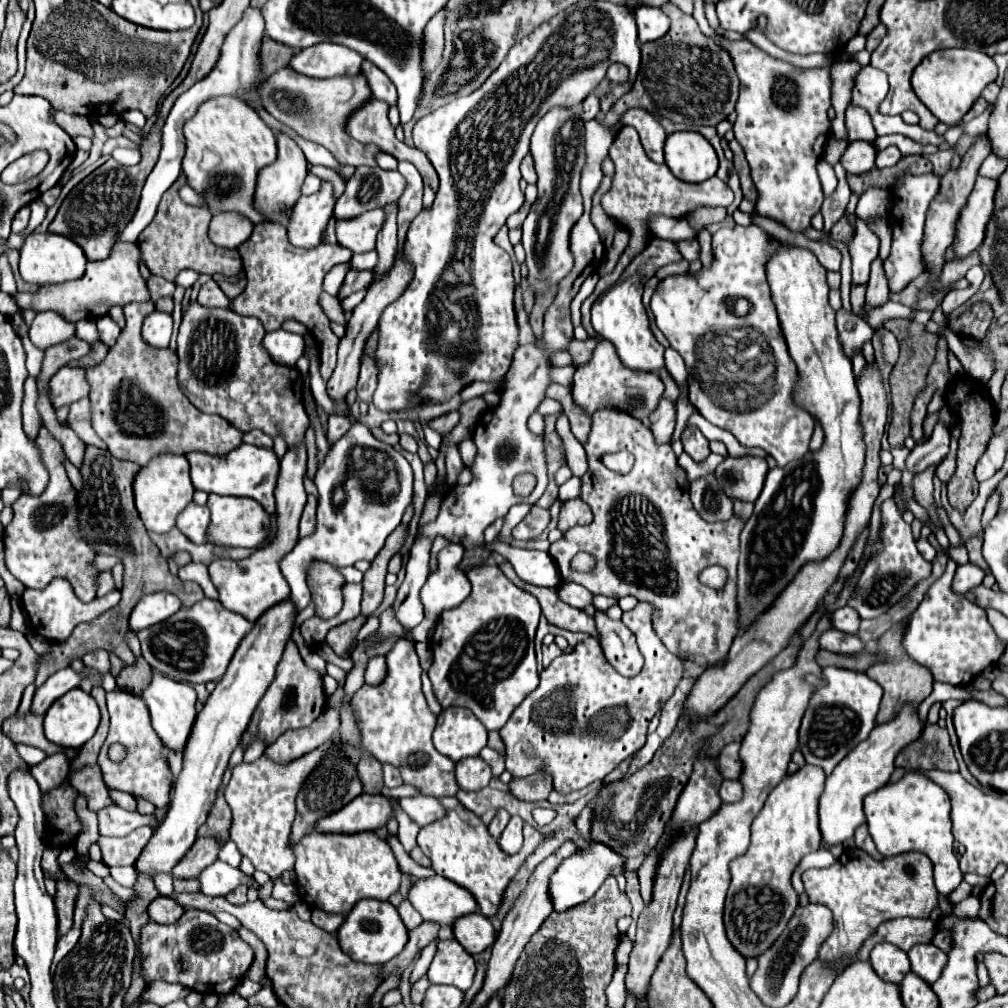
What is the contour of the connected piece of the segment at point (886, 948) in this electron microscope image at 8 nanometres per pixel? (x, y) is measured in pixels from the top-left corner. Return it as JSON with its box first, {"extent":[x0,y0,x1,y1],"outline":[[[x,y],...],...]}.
{"extent":[870,943,910,983],"outline":[[[880,943],[870,953],[870,963],[878,977],[890,983],[900,983],[906,973],[910,973],[910,961],[906,951],[896,949],[894,945]]]}

